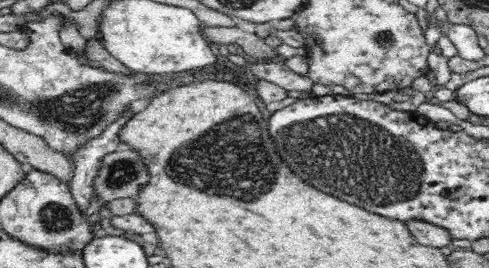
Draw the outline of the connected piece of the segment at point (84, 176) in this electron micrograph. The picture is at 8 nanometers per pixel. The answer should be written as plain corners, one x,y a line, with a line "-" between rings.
132,111
125,112
117,122
107,126
107,130
103,132
102,136
91,140
89,144
83,144
83,148
79,148
77,154
73,156
74,171
68,182
68,187
75,204
83,215
89,210
91,199
94,197
93,179
101,166
100,160
105,155
117,150
117,144
120,142
119,129
127,119
130,119
132,114

